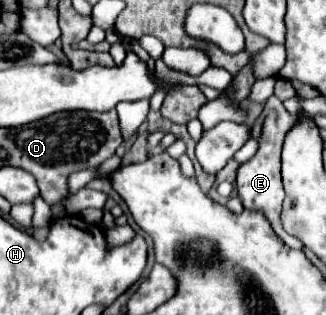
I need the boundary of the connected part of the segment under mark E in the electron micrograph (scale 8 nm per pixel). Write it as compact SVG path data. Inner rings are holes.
M271 96L265 102L261 116L255 120L255 124L249 130L251 138L255 138L259 142L259 150L249 162L239 166L239 170L237 170L237 190L239 190L239 198L241 198L245 208L263 210L265 212L265 216L269 218L269 222L271 222L271 226L275 230L275 234L285 244L289 244L291 248L303 248L303 242L299 238L287 234L283 224L281 224L281 204L283 204L283 198L285 198L283 184L281 184L281 146L283 146L283 138L289 132L289 128L293 126L293 122L295 120L285 110L285 106L281 104L279 98Z

